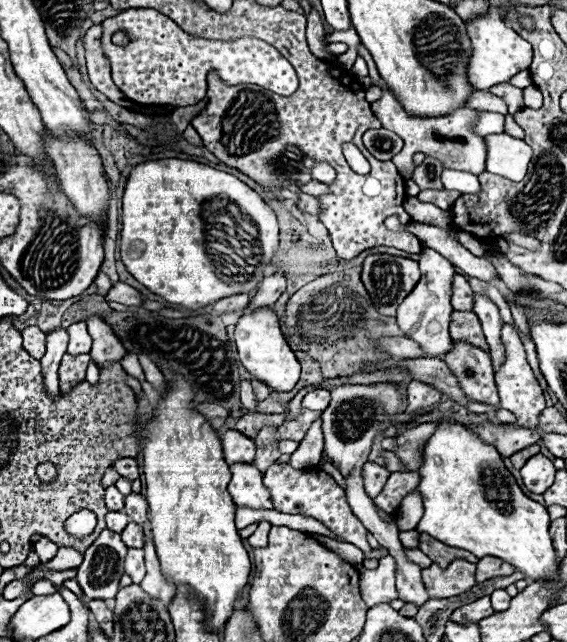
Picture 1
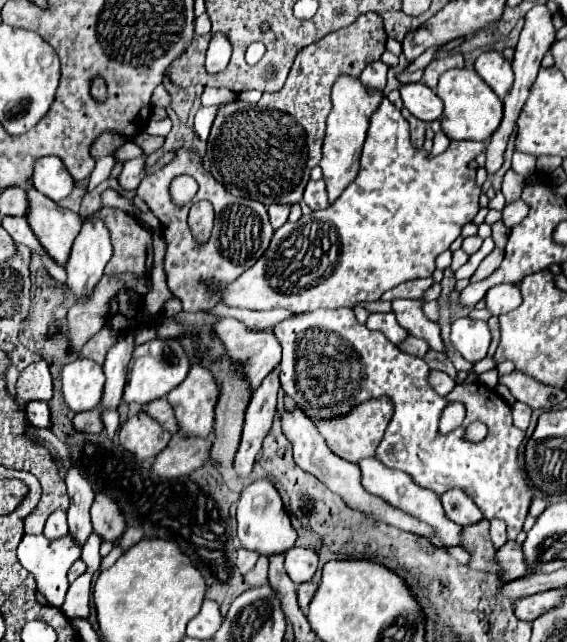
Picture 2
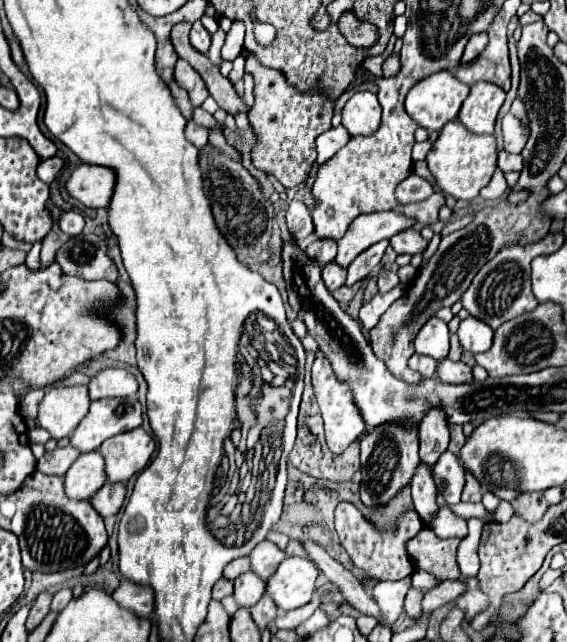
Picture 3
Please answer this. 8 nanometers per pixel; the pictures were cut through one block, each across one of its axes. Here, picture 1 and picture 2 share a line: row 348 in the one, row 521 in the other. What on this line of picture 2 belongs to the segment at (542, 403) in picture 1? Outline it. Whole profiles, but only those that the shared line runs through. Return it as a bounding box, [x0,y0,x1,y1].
[274,308,534,540]

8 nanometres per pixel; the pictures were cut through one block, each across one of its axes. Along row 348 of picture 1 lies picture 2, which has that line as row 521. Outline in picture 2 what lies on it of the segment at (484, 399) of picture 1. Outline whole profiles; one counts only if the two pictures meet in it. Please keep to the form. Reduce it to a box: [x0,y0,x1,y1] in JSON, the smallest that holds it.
[440,490,484,526]

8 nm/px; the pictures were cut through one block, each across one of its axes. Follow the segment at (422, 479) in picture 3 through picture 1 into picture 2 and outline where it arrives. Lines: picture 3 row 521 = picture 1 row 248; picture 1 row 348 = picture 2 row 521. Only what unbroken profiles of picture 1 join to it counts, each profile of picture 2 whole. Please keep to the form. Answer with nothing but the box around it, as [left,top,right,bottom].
[358,458,462,546]

